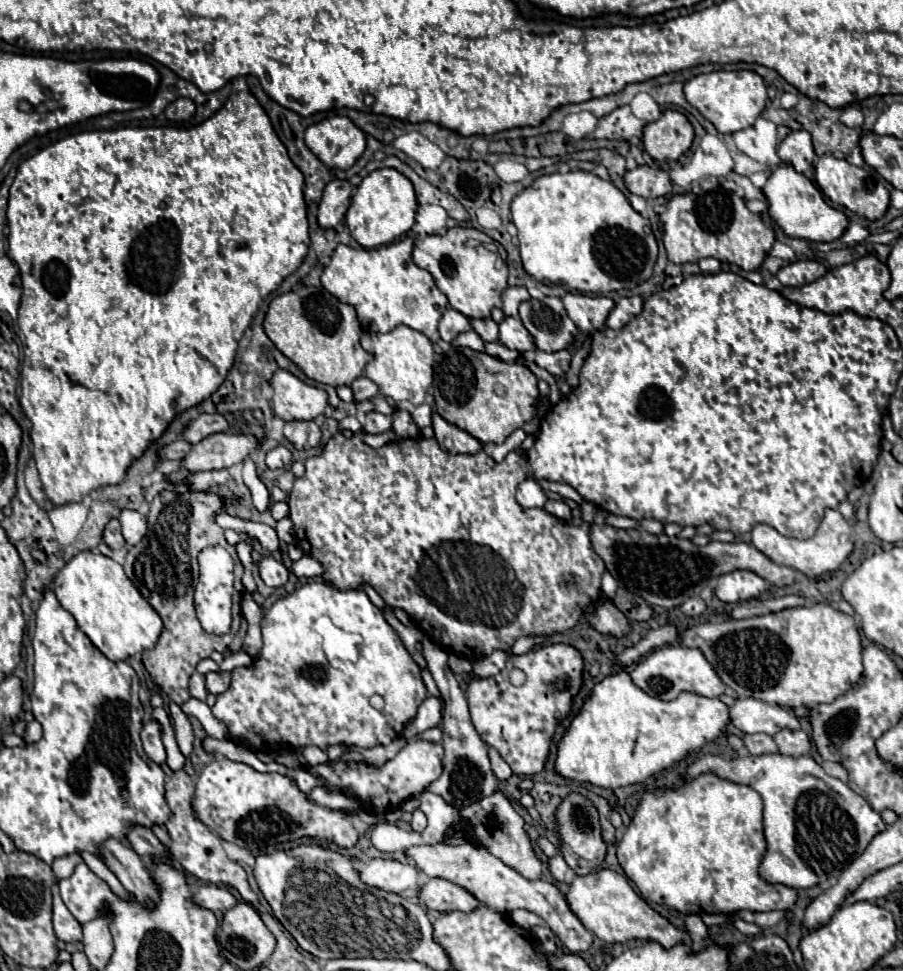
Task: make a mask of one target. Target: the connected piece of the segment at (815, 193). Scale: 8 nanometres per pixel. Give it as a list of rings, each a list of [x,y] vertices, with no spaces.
[[[778,165],[762,189],[768,199],[768,213],[784,229],[788,237],[800,237],[806,241],[834,241],[840,239],[848,227],[848,219],[840,209],[826,203],[822,193],[802,173],[796,173],[790,165]]]

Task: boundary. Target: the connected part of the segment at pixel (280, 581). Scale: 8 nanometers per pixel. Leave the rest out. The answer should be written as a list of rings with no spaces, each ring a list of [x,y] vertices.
[[[266,555],[258,563],[260,577],[270,587],[282,587],[288,581],[288,569],[282,565],[282,561],[274,559],[272,555]]]

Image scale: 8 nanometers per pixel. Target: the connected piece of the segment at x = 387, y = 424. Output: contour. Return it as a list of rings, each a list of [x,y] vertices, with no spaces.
[[[368,411],[364,417],[364,431],[366,433],[384,433],[392,427],[392,417],[382,415],[378,411]]]

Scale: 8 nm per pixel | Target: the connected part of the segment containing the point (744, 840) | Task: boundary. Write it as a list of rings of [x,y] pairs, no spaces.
[[[704,773],[704,775],[696,777],[694,781],[686,783],[684,787],[646,791],[642,795],[642,801],[636,809],[636,815],[634,815],[632,823],[628,825],[622,841],[618,843],[618,861],[620,861],[620,867],[624,869],[624,873],[634,881],[634,885],[638,887],[638,891],[642,893],[644,899],[658,903],[658,905],[666,905],[666,907],[676,909],[680,913],[698,913],[698,915],[700,913],[728,913],[728,915],[732,915],[732,913],[742,911],[742,909],[756,911],[756,913],[760,913],[760,911],[784,911],[790,905],[794,905],[796,891],[790,887],[784,887],[784,885],[768,885],[766,881],[760,879],[758,863],[760,863],[764,851],[766,851],[766,841],[764,841],[764,833],[762,833],[762,797],[752,787],[724,781],[724,779],[716,777],[714,773]]]

